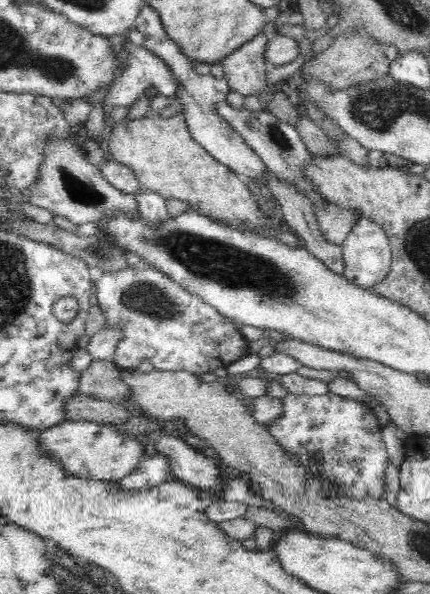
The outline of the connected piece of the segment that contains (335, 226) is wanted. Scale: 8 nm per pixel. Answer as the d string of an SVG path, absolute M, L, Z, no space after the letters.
M322 202L316 206L317 219L325 238L341 245L353 231L353 227L364 216L360 209L349 209L339 205Z

